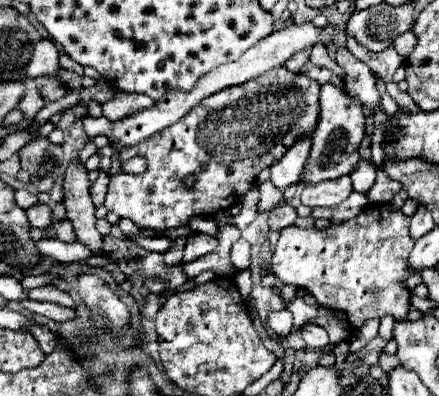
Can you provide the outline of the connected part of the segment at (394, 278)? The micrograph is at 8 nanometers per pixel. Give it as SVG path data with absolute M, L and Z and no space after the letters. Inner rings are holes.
M389 204L373 206L365 208L359 216L351 220L331 222L325 230L301 230L295 226L281 230L281 238L273 254L271 272L277 274L283 284L295 284L311 292L317 298L319 306L331 312L343 312L353 330L359 330L371 318L383 318L387 314L403 322L409 320L407 314L411 310L409 290L405 288L403 278L411 274L407 272L407 258L413 250L413 244L415 240L411 240L409 236L409 218L401 210L393 210Z

